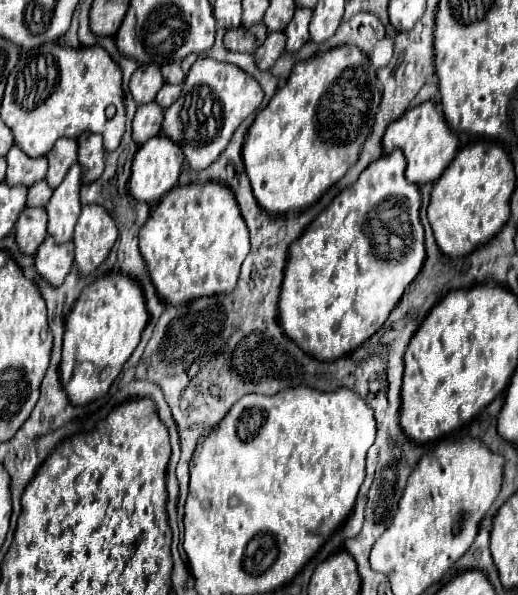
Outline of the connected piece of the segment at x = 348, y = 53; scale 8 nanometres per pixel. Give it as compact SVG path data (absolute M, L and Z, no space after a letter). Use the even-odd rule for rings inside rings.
M337 46L295 64L287 84L257 114L243 142L243 164L259 206L279 216L317 202L357 162L379 102L375 68L357 46Z

